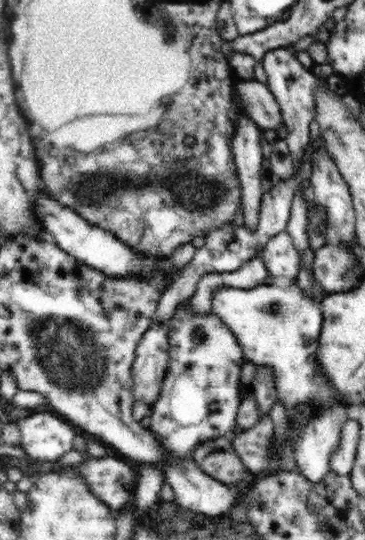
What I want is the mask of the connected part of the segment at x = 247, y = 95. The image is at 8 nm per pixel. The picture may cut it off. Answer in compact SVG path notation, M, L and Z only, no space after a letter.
M237 80L237 94L247 115L258 125L260 130L278 130L283 123L283 116L276 97L268 85L257 80Z

